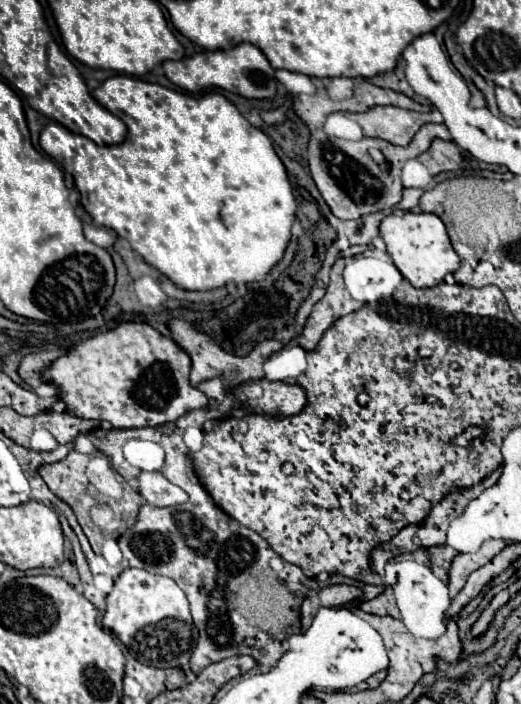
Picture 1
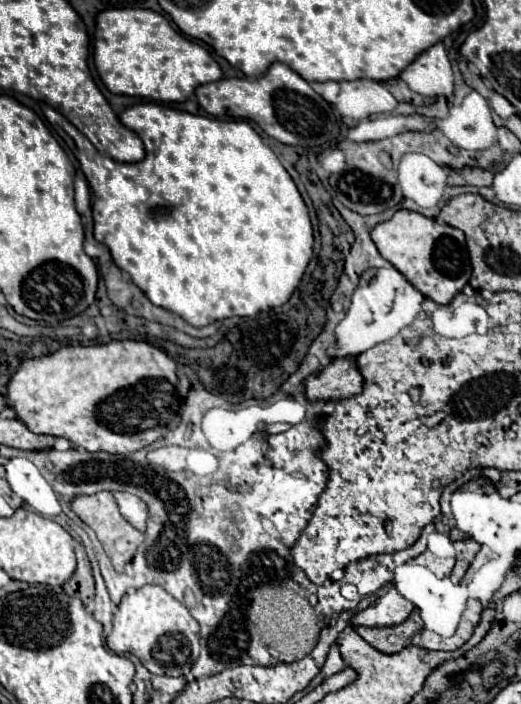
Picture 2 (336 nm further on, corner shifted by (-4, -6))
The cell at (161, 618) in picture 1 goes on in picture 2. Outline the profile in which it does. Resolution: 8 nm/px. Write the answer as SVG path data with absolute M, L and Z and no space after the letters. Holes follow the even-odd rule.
M146 584L124 594L106 644L116 654L134 654L152 674L186 676L200 652L200 626L180 600L160 586Z

